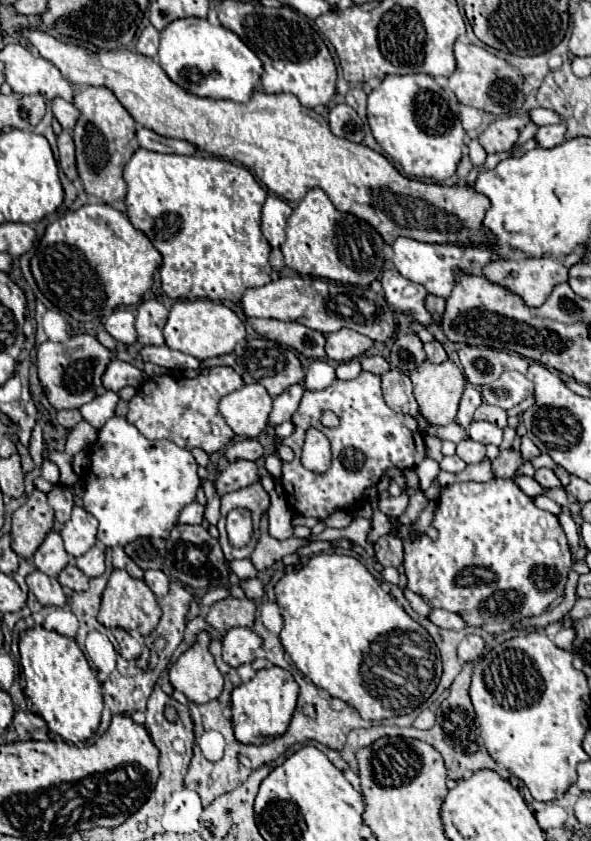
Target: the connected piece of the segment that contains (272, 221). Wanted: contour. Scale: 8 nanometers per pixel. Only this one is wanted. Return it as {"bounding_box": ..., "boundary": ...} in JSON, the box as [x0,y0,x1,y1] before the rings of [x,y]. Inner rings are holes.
{"bounding_box":[261,196,291,248],"boundary":[[[269,196],[263,206],[263,218],[261,218],[261,230],[267,242],[275,248],[285,242],[285,226],[287,218],[291,216],[289,204],[279,200],[277,196]]]}

